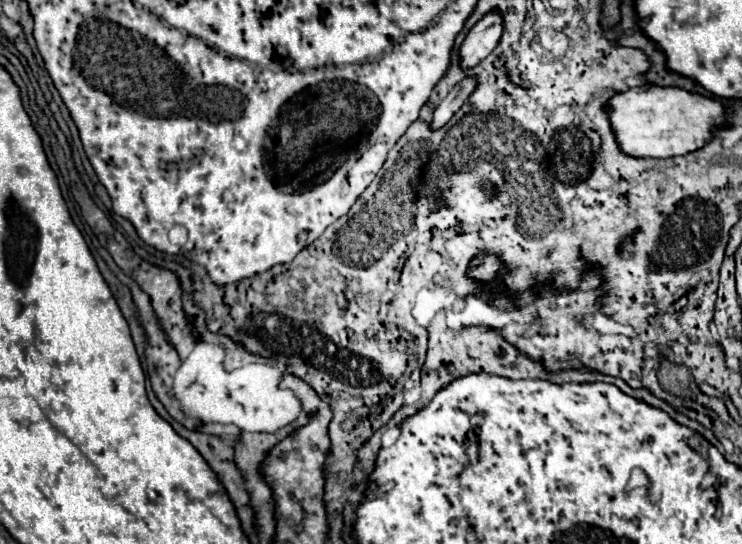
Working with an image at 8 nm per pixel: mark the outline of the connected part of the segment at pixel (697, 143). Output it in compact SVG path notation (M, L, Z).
M642 84L614 94L604 106L620 152L636 158L670 158L694 152L702 148L714 136L714 128L724 122L724 108L720 102L690 94L682 88Z

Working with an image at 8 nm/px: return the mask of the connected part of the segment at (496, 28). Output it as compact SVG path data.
M498 12L486 14L466 36L460 46L460 68L470 70L478 66L498 44L502 36L502 16Z

